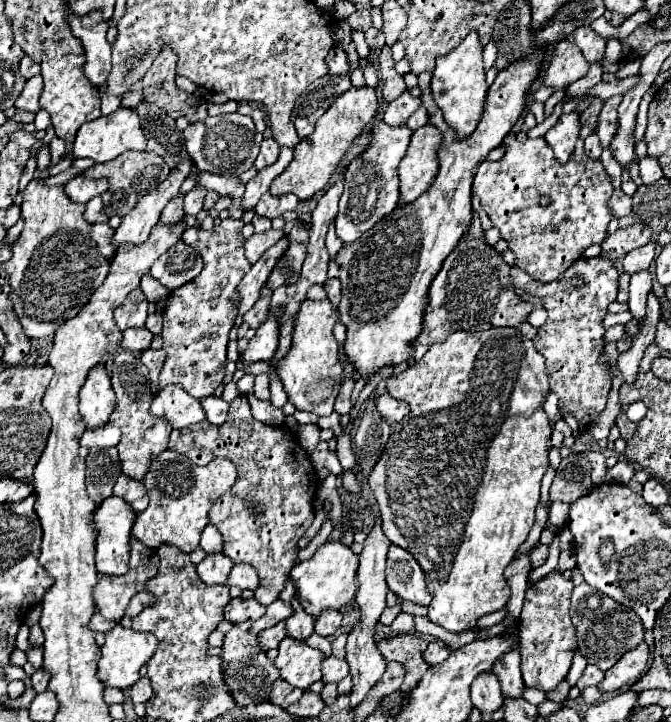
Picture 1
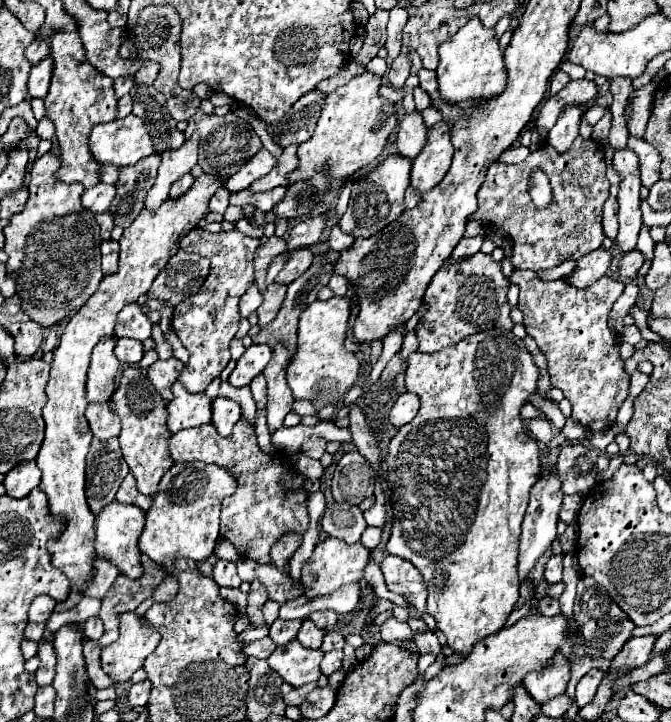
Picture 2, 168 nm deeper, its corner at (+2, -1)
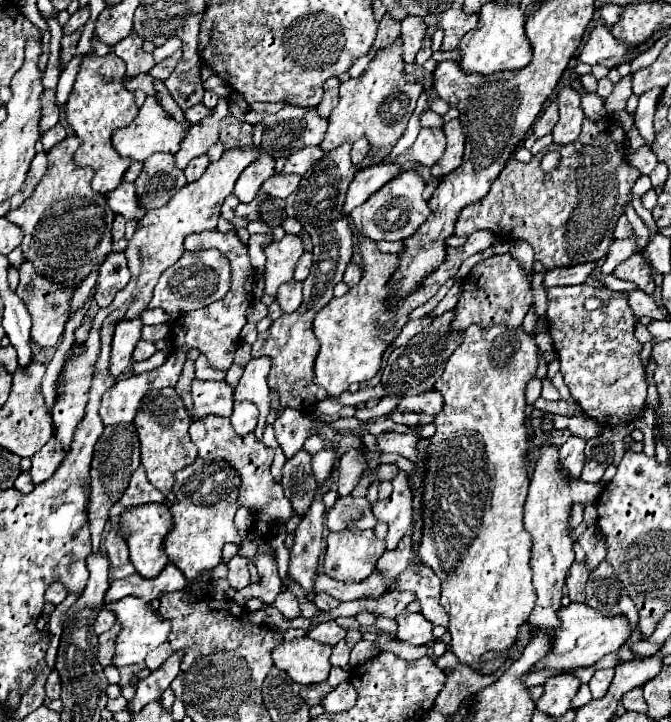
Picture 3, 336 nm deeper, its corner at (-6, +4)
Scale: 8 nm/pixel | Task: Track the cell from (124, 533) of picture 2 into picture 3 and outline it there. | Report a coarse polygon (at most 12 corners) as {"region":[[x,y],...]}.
{"region":[[162,503],[120,513],[130,561],[146,579],[168,563],[164,535],[172,515]]}

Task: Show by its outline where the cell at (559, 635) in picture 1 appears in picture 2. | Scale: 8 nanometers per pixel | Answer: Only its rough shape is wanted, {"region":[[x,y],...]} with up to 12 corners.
{"region":[[556,656],[552,666],[530,672],[524,688],[536,700],[566,692],[570,662]]}

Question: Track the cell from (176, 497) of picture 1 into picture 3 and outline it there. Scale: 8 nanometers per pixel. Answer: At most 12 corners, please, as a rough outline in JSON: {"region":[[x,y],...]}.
{"region":[[202,459],[174,475],[164,551],[188,581],[222,561],[238,473]]}

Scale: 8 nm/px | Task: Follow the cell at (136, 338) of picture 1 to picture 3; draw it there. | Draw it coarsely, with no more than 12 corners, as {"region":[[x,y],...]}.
{"region":[[138,341],[132,361],[152,357],[156,347],[152,341]]}

